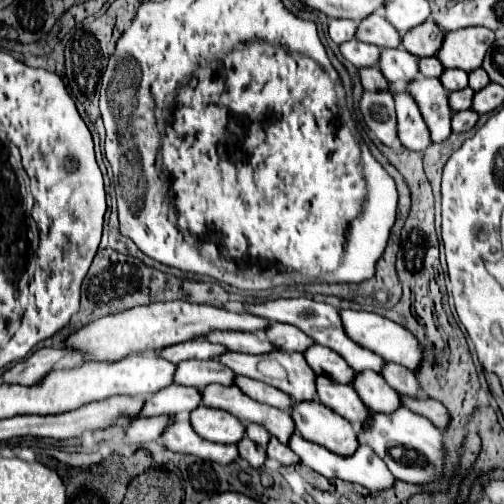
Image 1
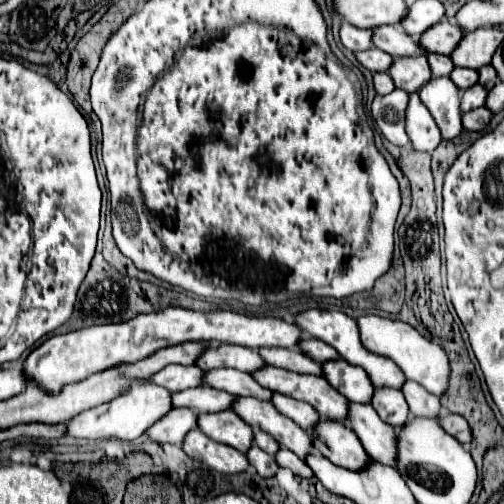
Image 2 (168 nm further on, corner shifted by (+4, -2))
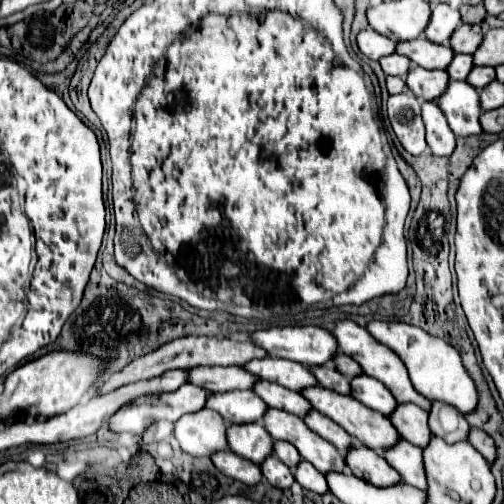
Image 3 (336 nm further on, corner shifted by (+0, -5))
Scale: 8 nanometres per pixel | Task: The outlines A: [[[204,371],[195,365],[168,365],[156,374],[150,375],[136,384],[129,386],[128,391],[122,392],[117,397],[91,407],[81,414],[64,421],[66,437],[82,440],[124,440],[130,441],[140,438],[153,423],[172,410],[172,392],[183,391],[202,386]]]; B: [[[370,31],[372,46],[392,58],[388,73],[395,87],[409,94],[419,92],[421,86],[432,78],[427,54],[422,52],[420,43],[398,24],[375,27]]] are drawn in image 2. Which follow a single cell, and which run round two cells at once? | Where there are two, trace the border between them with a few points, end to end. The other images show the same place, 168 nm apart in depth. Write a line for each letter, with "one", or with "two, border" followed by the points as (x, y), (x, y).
A: two, border (142, 382), (159, 384), (171, 392)
B: two, border (422, 53), (400, 57), (395, 55), (392, 58)

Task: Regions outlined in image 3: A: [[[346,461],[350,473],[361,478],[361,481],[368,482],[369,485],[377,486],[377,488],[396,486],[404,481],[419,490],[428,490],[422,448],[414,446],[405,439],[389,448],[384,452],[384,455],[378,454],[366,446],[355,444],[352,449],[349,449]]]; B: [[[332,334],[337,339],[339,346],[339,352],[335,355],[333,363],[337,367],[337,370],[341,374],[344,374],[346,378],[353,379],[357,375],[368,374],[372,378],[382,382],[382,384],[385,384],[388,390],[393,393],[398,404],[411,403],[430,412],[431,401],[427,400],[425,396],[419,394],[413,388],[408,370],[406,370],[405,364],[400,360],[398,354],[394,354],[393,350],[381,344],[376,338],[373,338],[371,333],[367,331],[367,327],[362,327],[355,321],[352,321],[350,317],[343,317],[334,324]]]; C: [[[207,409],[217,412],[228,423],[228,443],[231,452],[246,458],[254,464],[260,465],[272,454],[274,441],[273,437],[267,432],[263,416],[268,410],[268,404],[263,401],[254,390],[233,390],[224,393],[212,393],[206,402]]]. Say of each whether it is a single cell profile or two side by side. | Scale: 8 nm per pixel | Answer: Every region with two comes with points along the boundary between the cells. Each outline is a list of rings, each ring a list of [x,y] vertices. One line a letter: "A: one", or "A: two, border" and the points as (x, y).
A: two, border (384, 455), (384, 459), (398, 473), (402, 480)
B: two, border (339, 351), (347, 353), (364, 372)
C: two, border (261, 421), (232, 423), (230, 425)

